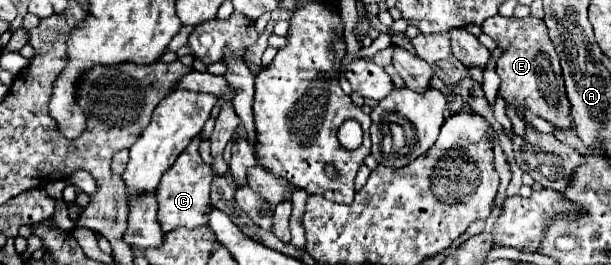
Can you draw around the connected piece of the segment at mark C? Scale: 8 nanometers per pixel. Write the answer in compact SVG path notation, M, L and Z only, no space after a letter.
M193 138L193 142L183 150L183 154L175 160L175 164L163 174L161 184L157 188L157 200L159 200L159 224L163 232L175 230L177 226L185 228L197 228L207 224L207 212L209 212L209 184L211 184L213 170L207 166L199 156L199 138Z

